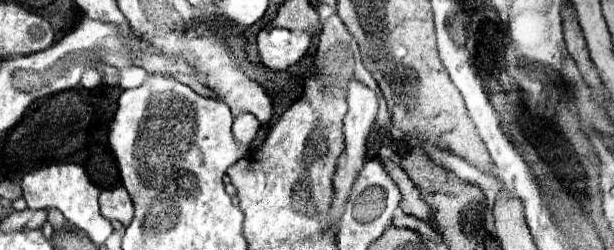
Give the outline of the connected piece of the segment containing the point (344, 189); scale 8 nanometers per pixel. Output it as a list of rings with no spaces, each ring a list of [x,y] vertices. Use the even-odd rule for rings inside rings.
[[[356,78],[350,80],[348,84],[348,114],[344,118],[344,136],[346,136],[346,148],[342,152],[342,156],[338,158],[338,172],[334,176],[334,206],[332,206],[332,220],[336,216],[340,216],[342,206],[350,194],[350,188],[358,176],[358,172],[364,166],[364,156],[366,156],[366,138],[374,126],[374,118],[378,112],[378,96],[374,90],[370,90],[368,86],[364,86],[362,82],[358,82]]]

